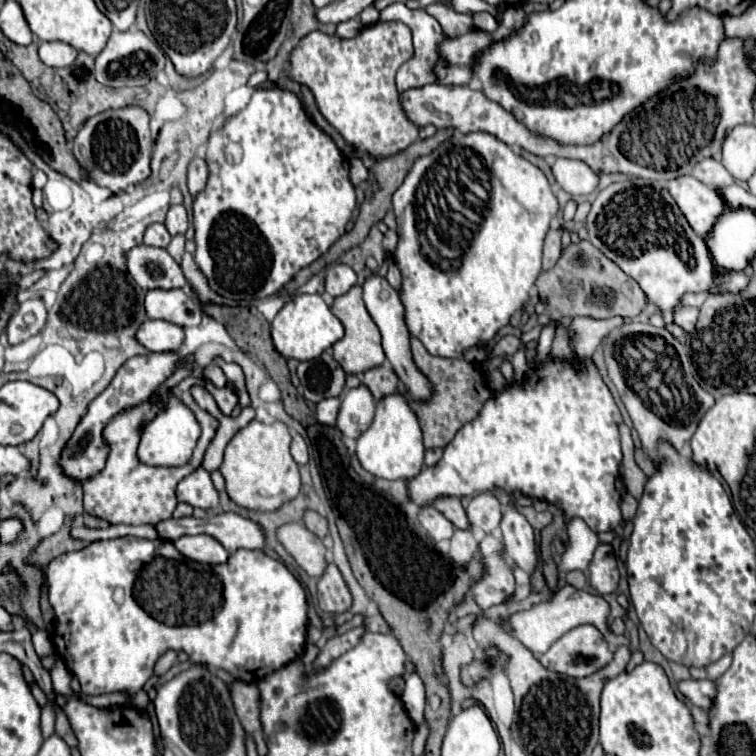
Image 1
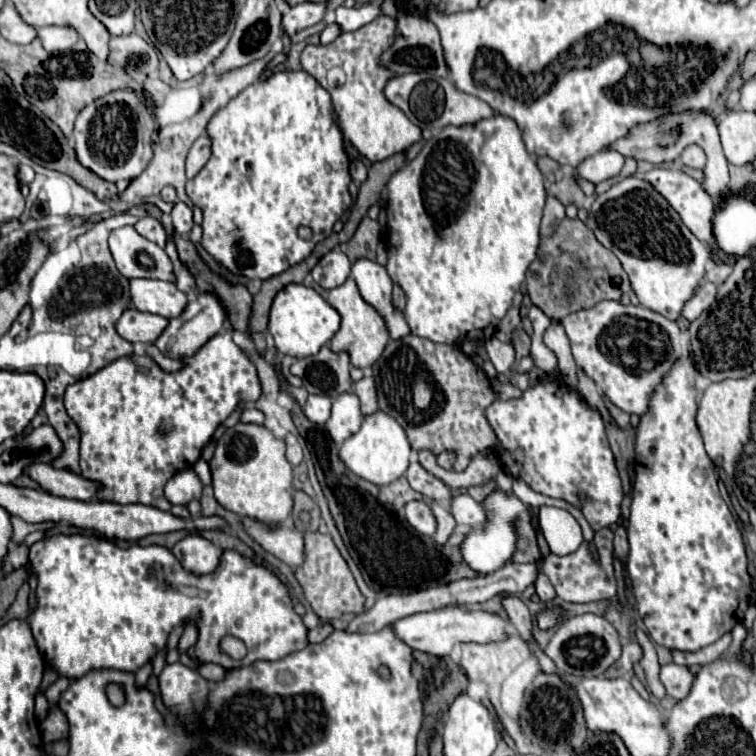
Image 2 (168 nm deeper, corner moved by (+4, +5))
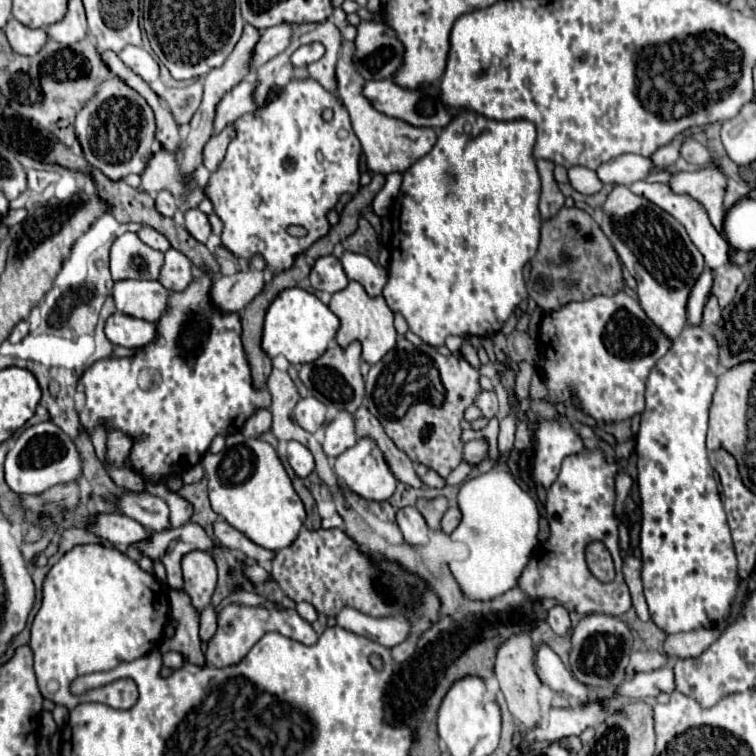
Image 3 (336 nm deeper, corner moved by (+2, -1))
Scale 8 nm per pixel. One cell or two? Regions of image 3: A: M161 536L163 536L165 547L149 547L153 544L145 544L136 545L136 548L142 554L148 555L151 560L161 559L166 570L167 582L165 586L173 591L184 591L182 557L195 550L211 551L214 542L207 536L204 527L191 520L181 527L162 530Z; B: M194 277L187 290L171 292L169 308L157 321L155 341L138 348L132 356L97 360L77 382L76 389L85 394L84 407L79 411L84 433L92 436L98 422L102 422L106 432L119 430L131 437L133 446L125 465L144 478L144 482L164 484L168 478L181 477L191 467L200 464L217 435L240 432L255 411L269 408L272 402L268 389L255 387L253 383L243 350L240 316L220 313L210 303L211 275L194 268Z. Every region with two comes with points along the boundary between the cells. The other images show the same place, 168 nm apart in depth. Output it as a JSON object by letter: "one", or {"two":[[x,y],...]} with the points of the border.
{"A":"one","B":"one"}

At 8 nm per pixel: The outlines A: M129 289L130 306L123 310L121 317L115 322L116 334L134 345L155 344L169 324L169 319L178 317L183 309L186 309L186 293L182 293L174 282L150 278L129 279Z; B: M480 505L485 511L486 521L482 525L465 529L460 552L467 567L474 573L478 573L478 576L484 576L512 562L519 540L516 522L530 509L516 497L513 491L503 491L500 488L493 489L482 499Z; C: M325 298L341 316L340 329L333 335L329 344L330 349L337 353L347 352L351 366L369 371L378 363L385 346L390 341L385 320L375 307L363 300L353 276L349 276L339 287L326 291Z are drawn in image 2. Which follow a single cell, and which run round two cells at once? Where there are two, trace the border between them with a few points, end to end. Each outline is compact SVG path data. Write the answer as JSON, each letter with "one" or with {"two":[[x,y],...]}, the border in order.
{"A":{"two":[[130,306],[134,306],[144,312],[159,314],[168,320]]},"B":"one","C":"one"}

